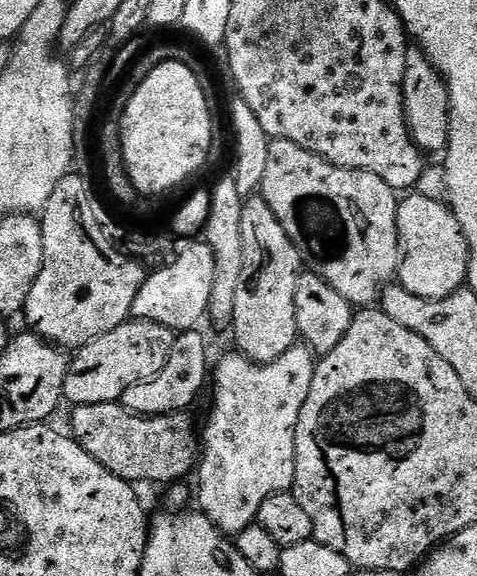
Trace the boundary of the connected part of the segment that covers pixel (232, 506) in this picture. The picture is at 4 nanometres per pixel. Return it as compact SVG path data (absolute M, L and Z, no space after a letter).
M294 346L271 362L257 364L236 350L230 352L230 356L223 357L218 364L216 361L211 372L213 409L209 412L209 421L203 424L203 451L195 477L200 511L221 533L233 538L256 521L259 506L263 506L268 496L290 491L293 487L295 429L299 410L303 410L303 402L307 402L307 394L311 391L315 353L308 346Z

